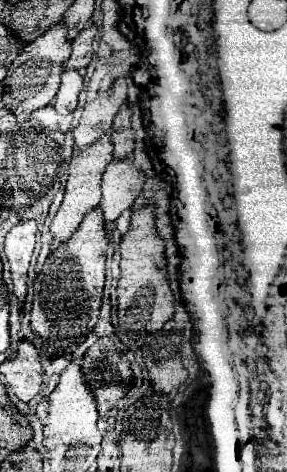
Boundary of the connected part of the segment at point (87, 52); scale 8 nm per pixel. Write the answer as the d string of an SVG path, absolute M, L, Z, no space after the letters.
M94 27L84 29L74 41L72 41L72 53L70 59L64 63L64 69L84 69L88 67L92 59L92 39L96 35Z

